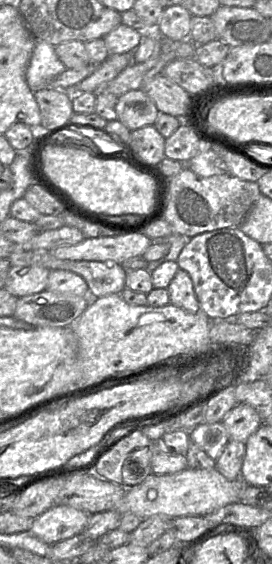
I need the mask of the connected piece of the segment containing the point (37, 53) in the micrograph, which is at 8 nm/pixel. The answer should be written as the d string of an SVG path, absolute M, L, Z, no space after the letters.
M36 40L26 70L26 80L31 90L35 93L49 87L51 80L65 70L65 65L55 52L55 46Z

